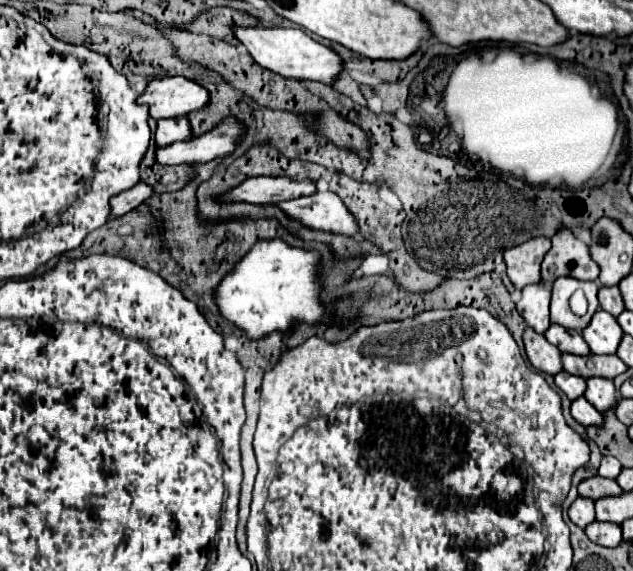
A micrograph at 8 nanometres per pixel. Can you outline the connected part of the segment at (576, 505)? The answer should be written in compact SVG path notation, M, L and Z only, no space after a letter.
M577 498L573 502L573 506L569 508L569 518L571 518L573 524L577 524L581 528L587 528L595 520L593 502L589 502L587 498Z

